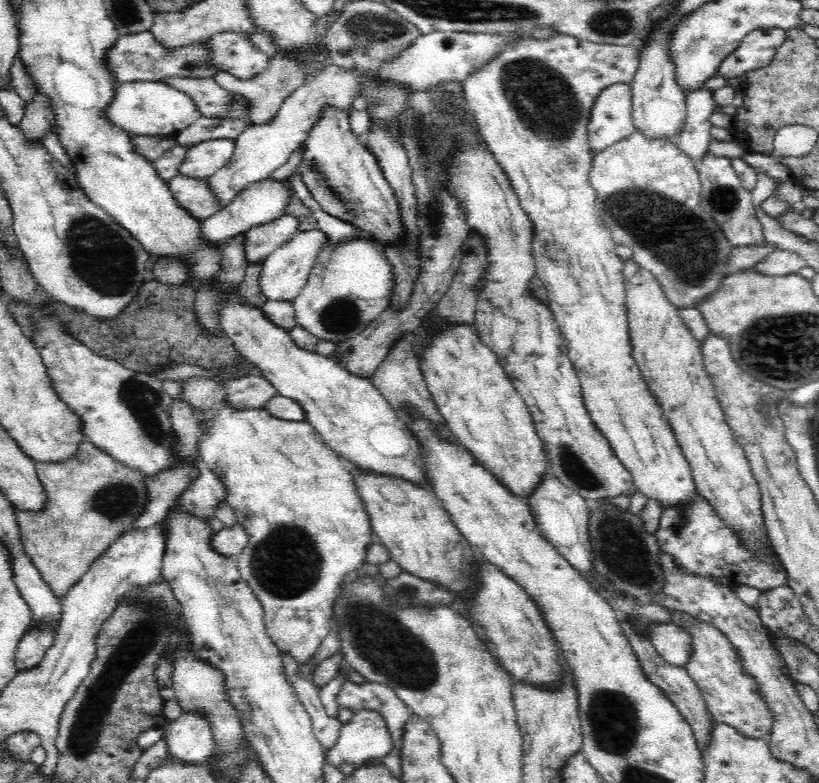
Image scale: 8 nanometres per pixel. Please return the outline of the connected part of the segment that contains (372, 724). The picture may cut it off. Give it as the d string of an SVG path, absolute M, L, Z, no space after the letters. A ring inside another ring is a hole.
M357 710L340 730L338 744L326 755L326 762L339 767L344 762L358 766L368 759L381 759L392 753L394 741L384 716L378 710Z

